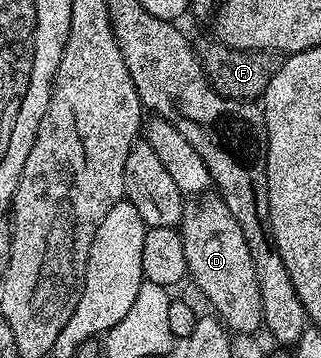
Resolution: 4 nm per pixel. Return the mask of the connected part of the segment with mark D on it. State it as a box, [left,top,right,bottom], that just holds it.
[177,191,263,335]

